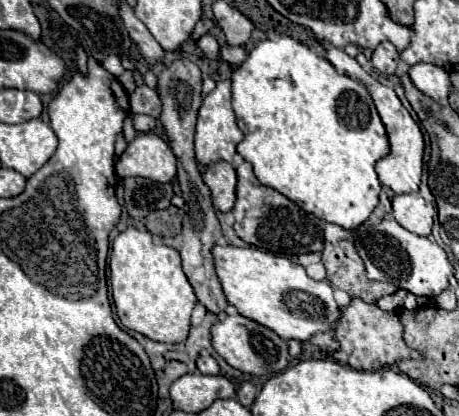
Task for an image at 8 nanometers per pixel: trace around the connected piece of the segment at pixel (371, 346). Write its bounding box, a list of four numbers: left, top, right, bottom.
[331,298,421,370]

